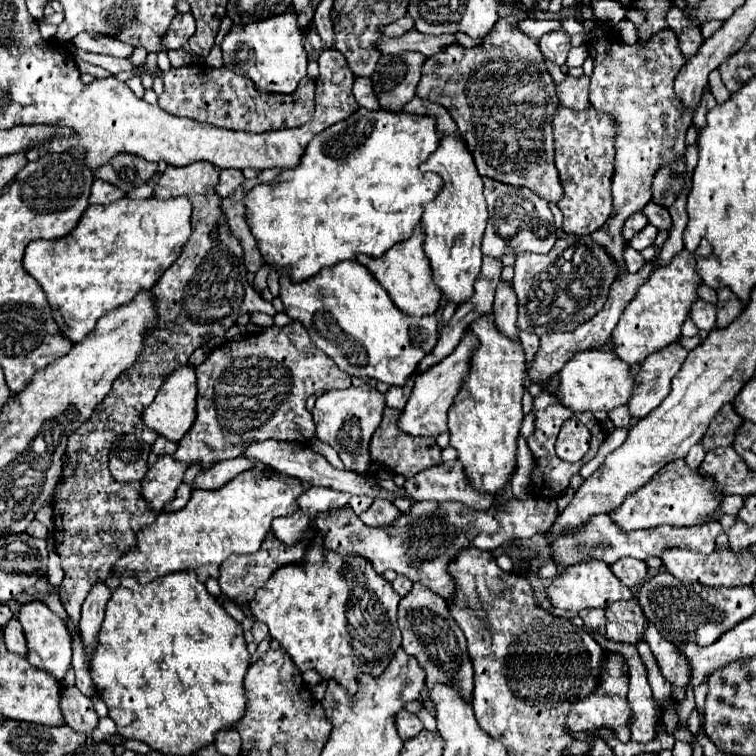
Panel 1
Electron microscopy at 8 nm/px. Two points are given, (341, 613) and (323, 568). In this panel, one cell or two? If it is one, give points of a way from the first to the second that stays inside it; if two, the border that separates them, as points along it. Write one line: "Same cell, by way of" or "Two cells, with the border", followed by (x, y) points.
Same cell, by way of (340, 600)

